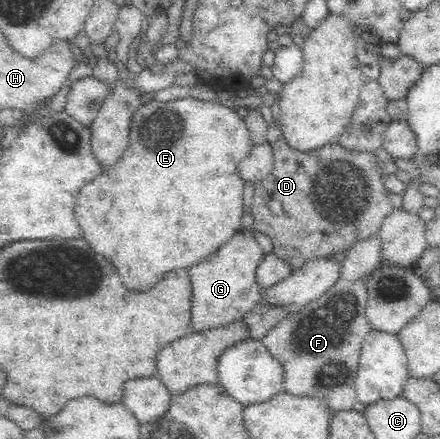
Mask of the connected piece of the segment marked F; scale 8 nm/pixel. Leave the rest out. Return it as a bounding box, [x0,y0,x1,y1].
[262,278,373,411]

